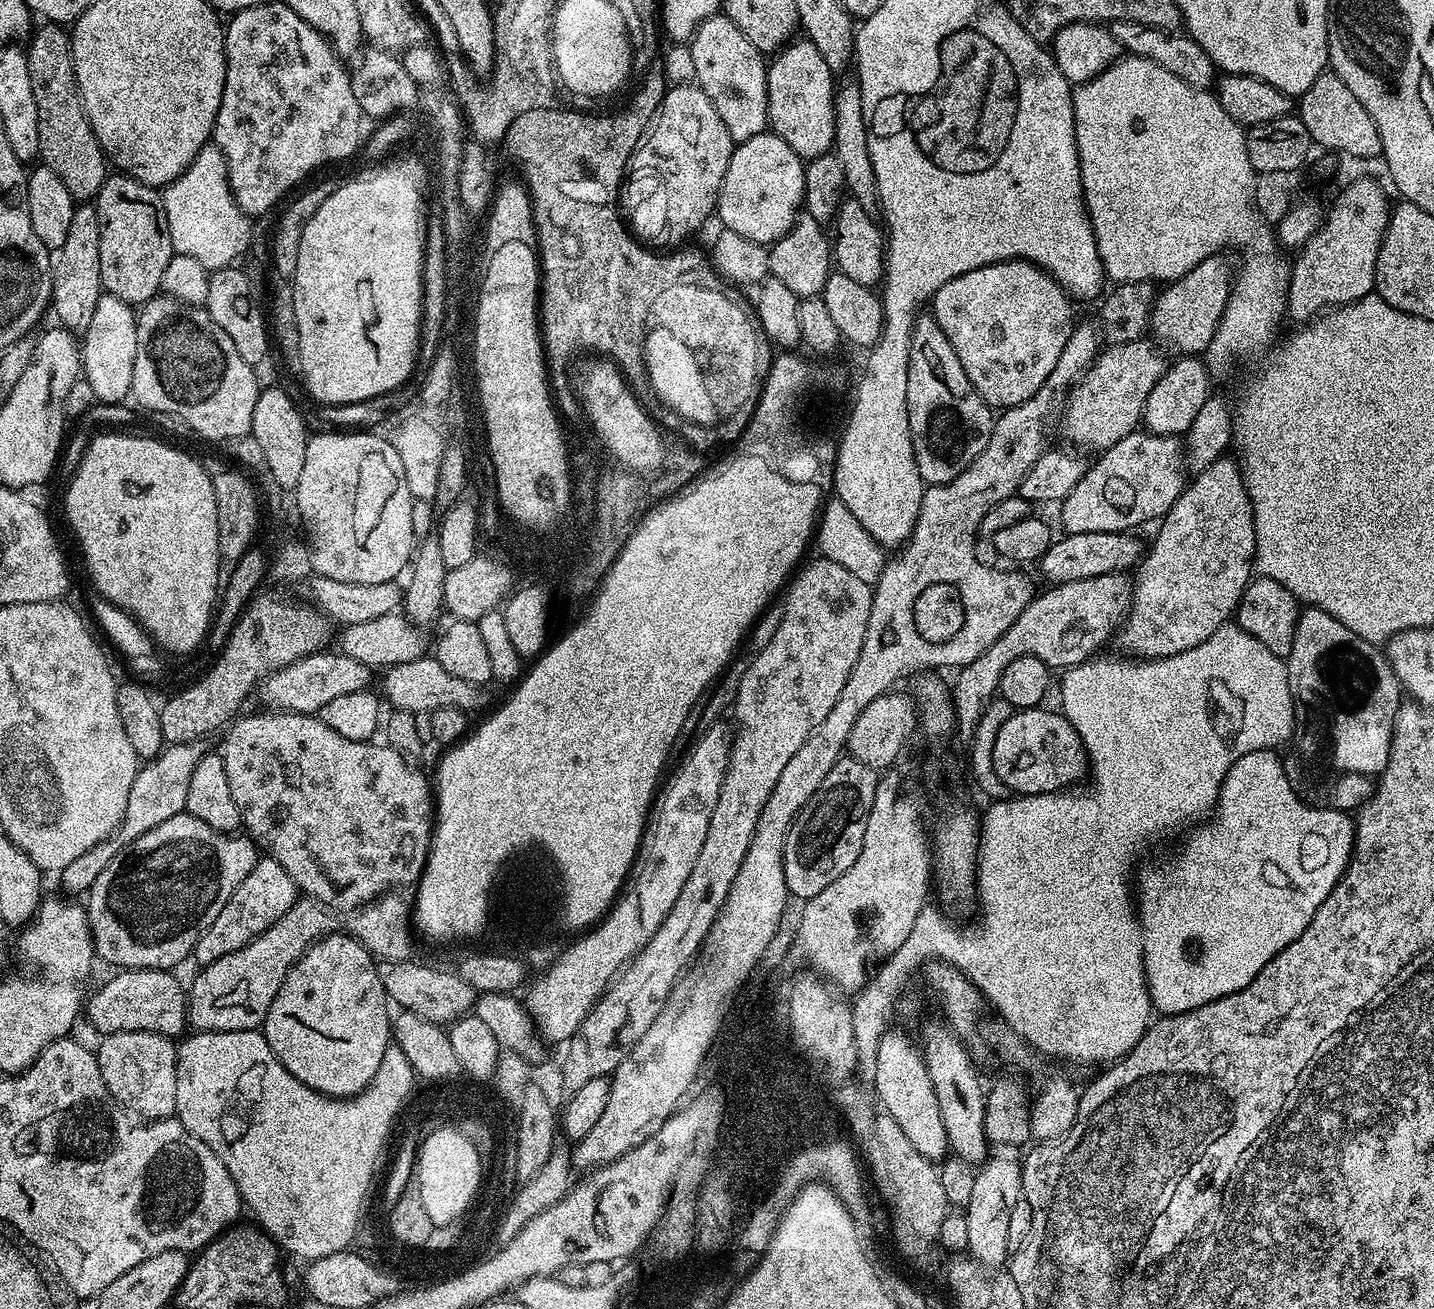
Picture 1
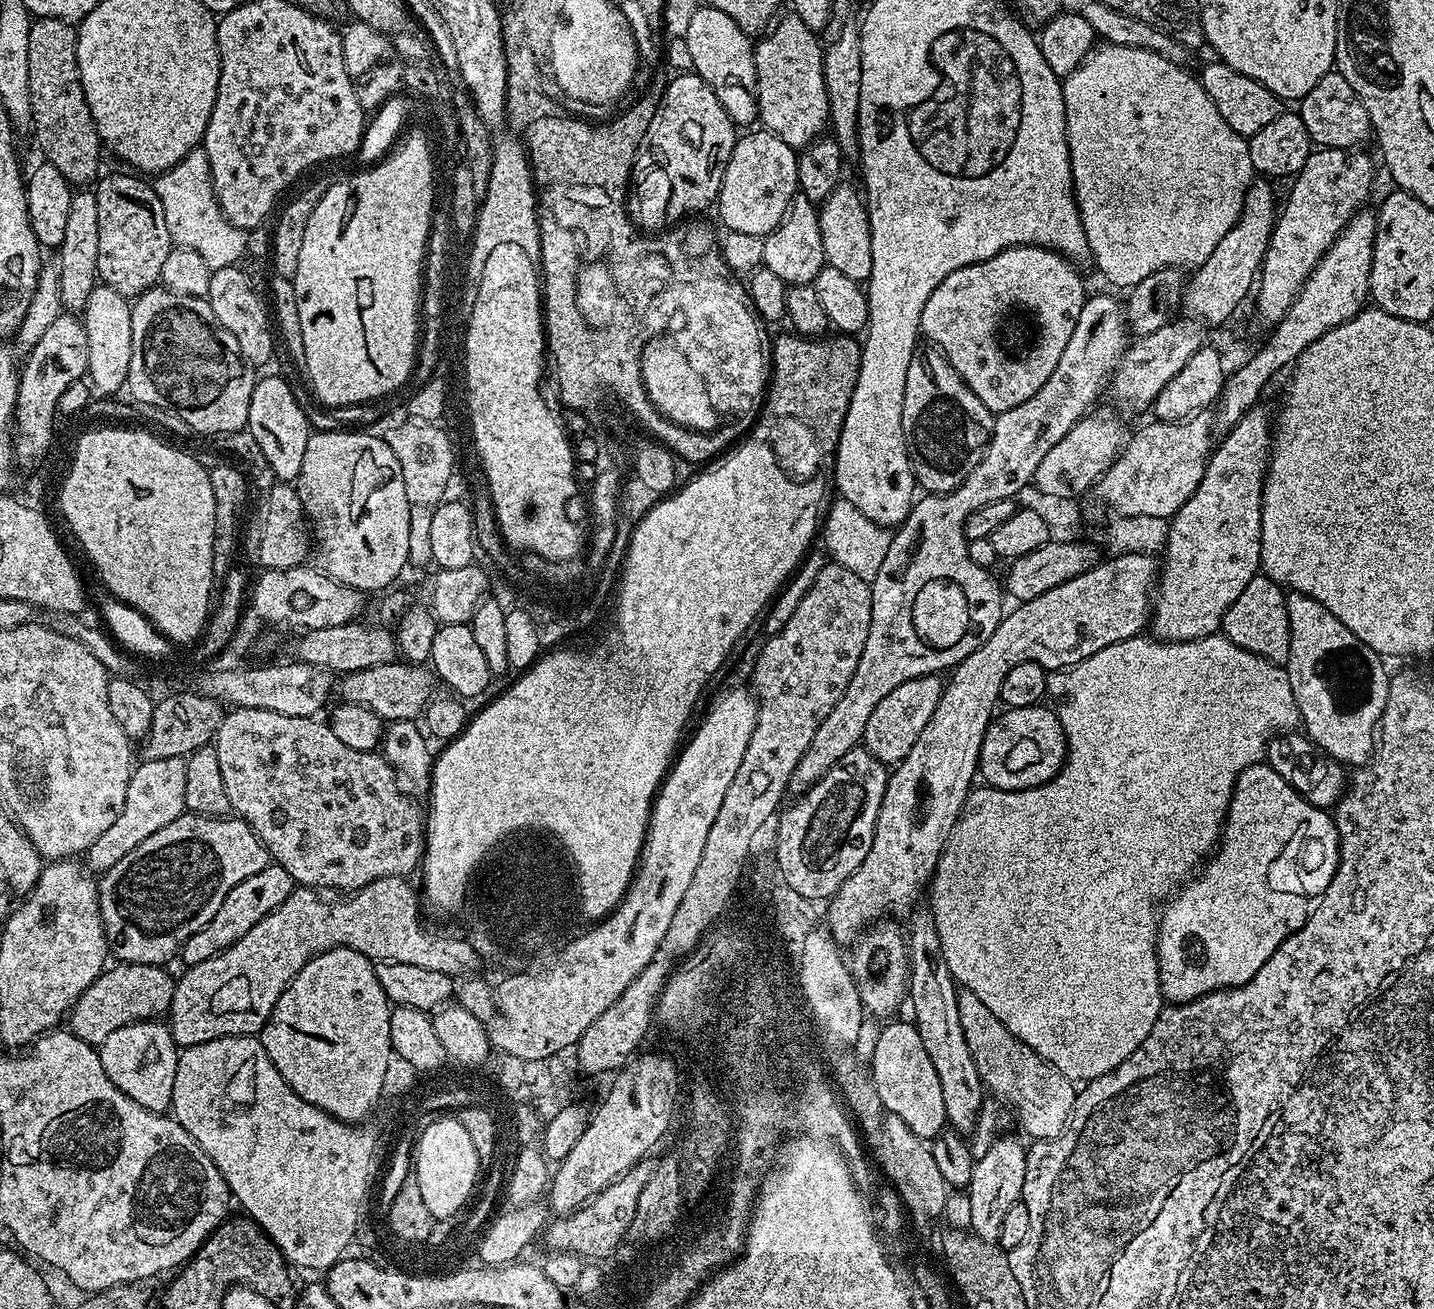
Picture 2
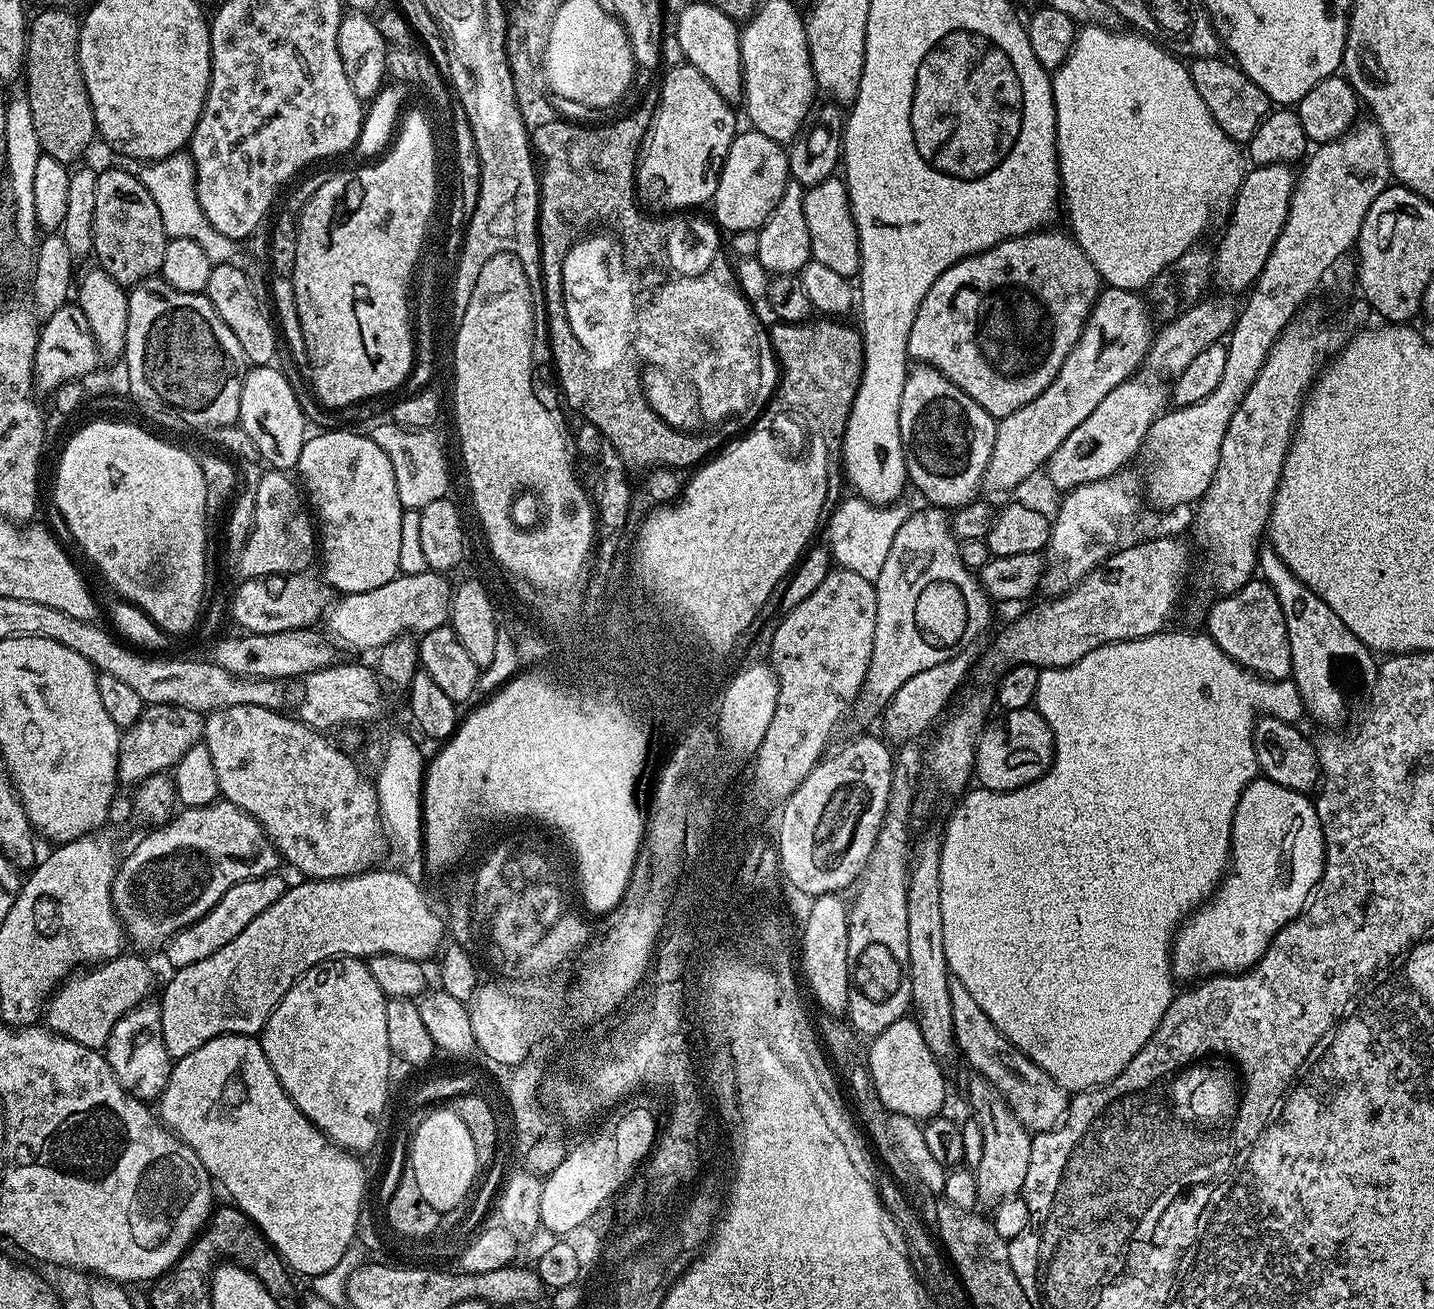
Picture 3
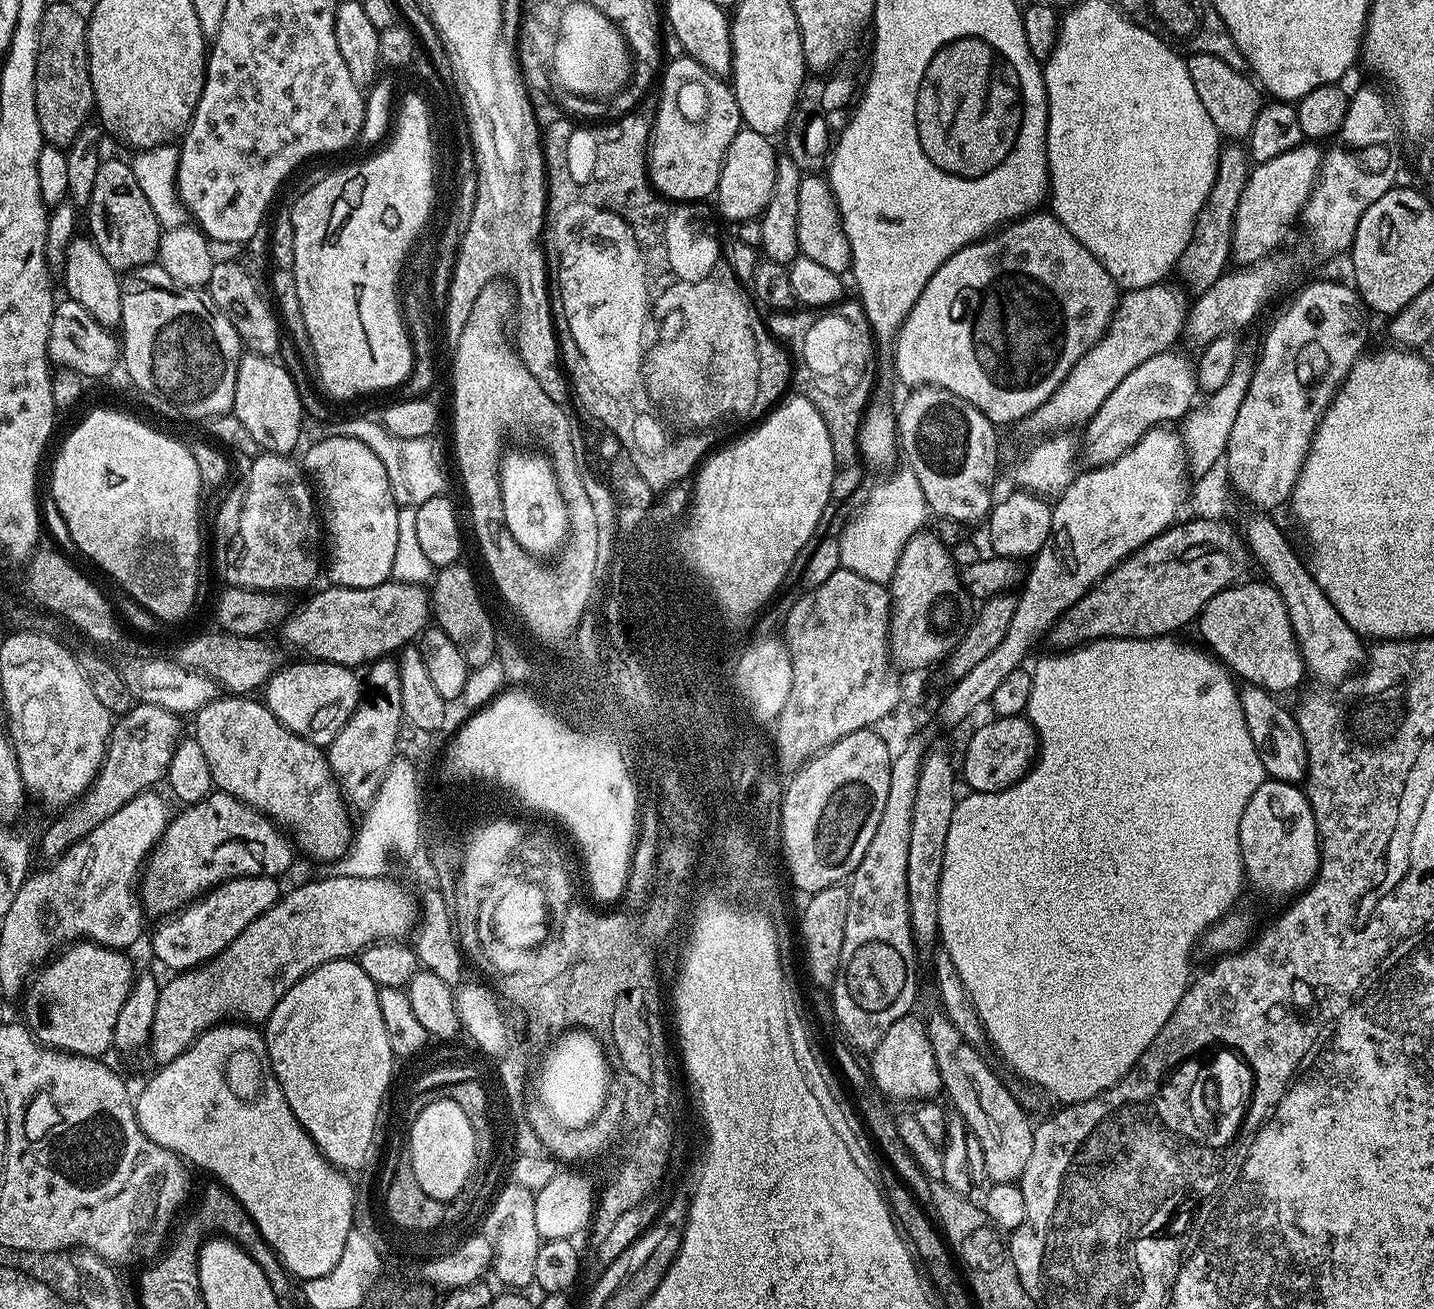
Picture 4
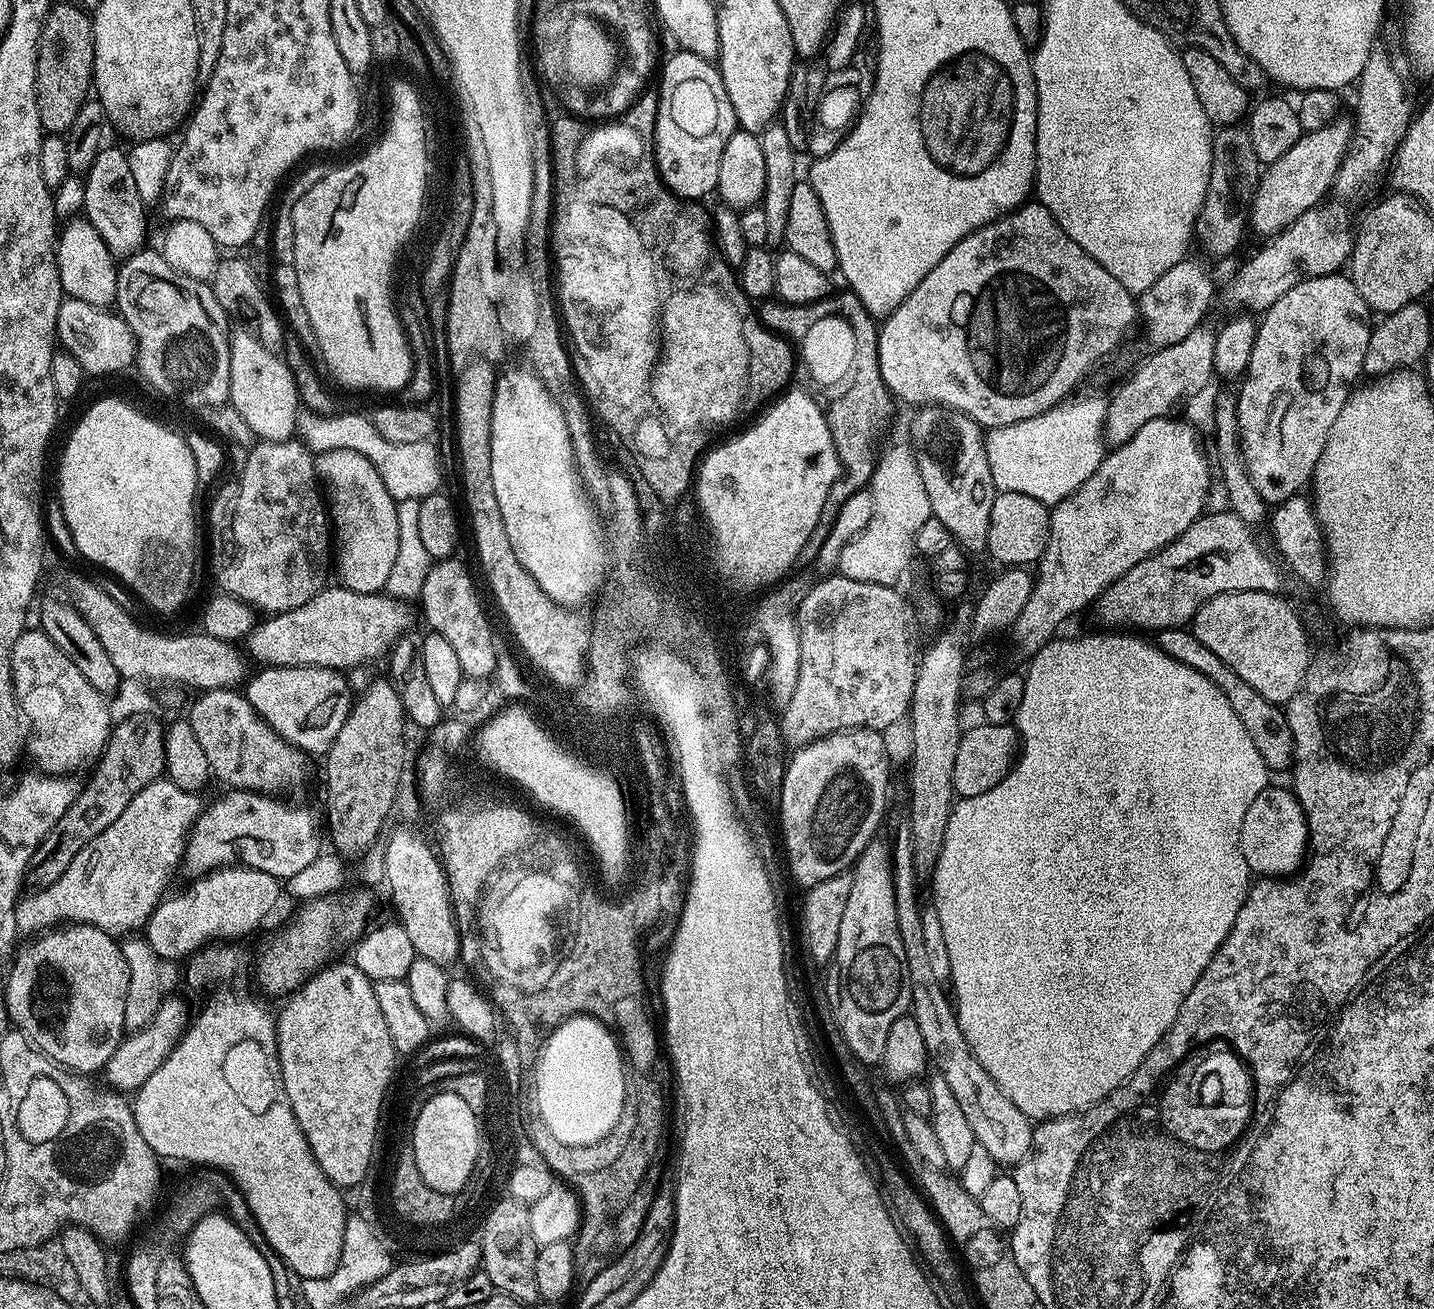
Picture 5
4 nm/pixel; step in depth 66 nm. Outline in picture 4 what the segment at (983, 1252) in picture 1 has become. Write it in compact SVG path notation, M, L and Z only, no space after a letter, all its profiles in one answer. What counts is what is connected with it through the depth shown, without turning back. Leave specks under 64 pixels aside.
M936 1010L932 1017L927 1017L924 1029L930 1040L930 1050L934 1052L934 1062L938 1062L943 1095L948 1095L956 1103L955 1111L964 1119L964 1127L968 1129L971 1139L982 1146L985 1177L992 1184L1019 1181L1026 1170L1026 1162L1030 1162L1030 1150L1034 1146L1033 1121L1028 1121L1015 1094L980 1057L981 1049L967 1040L943 1011Z

